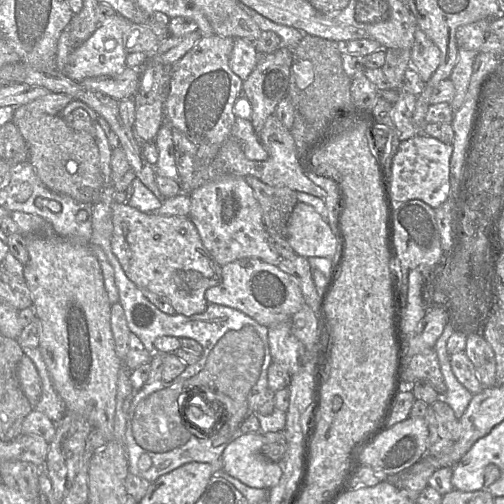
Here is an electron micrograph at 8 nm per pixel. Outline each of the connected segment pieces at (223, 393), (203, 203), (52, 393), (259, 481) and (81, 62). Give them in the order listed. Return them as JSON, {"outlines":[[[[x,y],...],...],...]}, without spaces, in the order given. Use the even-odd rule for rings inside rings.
{"outlines":[[[[117,270],[117,286],[119,302],[121,303],[128,327],[152,354],[156,352],[154,341],[161,336],[187,337],[196,340],[203,347],[203,354],[195,364],[188,365],[184,372],[169,382],[159,381],[160,385],[170,389],[189,389],[184,394],[182,406],[190,404],[191,398],[185,397],[193,392],[205,394],[225,405],[223,408],[224,431],[230,424],[237,425],[244,422],[251,414],[257,412],[258,395],[268,388],[268,368],[272,363],[268,342],[268,327],[259,324],[243,312],[219,304],[208,303],[203,313],[192,316],[181,314],[168,315],[160,311],[146,299],[138,286]],[[231,403],[235,405],[235,419],[226,421],[231,410]]],[[[221,176],[190,193],[189,219],[197,228],[203,245],[220,266],[242,258],[257,258],[278,265],[280,256],[268,244],[269,233],[260,205],[244,178]]],[[[22,347],[24,355],[34,363],[41,379],[42,392],[33,408],[44,413],[56,425],[65,417],[67,411],[63,400],[57,394],[41,352],[38,347]]],[[[248,432],[233,440],[222,454],[223,469],[249,487],[271,489],[282,476],[278,463],[261,454],[262,432]]],[[[119,14],[99,24],[92,36],[72,51],[62,73],[76,82],[80,82],[85,78],[100,76],[112,77],[121,74],[127,67],[127,53],[123,47],[122,39],[132,24],[132,22]]]]}

